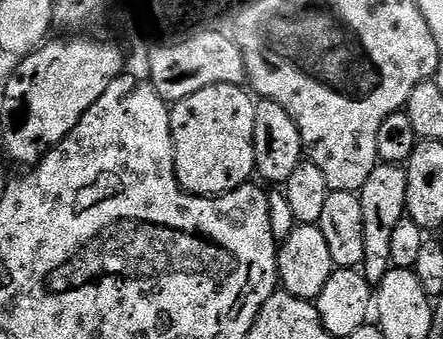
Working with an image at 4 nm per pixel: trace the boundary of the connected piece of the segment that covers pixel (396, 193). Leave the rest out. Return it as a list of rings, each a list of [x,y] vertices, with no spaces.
[[[380,162],[379,166],[373,169],[373,173],[369,173],[369,181],[365,181],[363,190],[358,192],[365,239],[365,255],[361,270],[367,282],[372,285],[378,285],[385,277],[385,273],[392,268],[390,249],[393,229],[407,214],[406,188],[407,173],[400,164]]]

